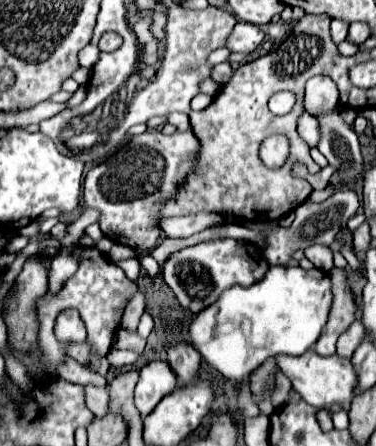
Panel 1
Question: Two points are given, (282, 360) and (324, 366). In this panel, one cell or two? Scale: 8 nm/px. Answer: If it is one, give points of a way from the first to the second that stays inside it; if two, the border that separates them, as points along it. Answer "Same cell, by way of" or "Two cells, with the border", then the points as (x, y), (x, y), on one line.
Same cell, by way of (311, 371)

